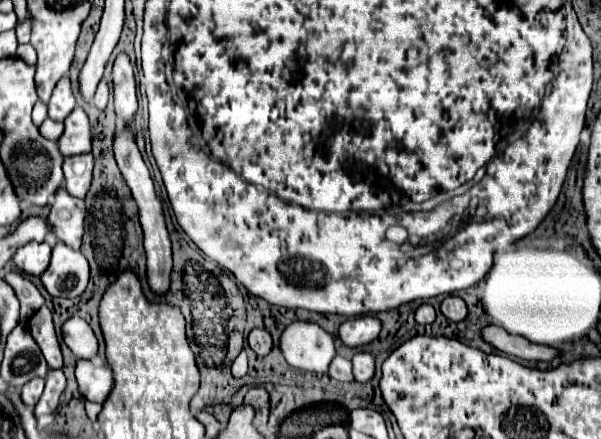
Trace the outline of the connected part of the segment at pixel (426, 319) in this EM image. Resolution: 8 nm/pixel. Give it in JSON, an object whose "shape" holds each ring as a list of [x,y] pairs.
{"shape":[[[427,303],[419,305],[417,311],[415,311],[415,321],[421,323],[421,325],[429,325],[429,323],[433,323],[433,321],[435,321],[435,309],[433,309],[431,305],[427,305]]]}

